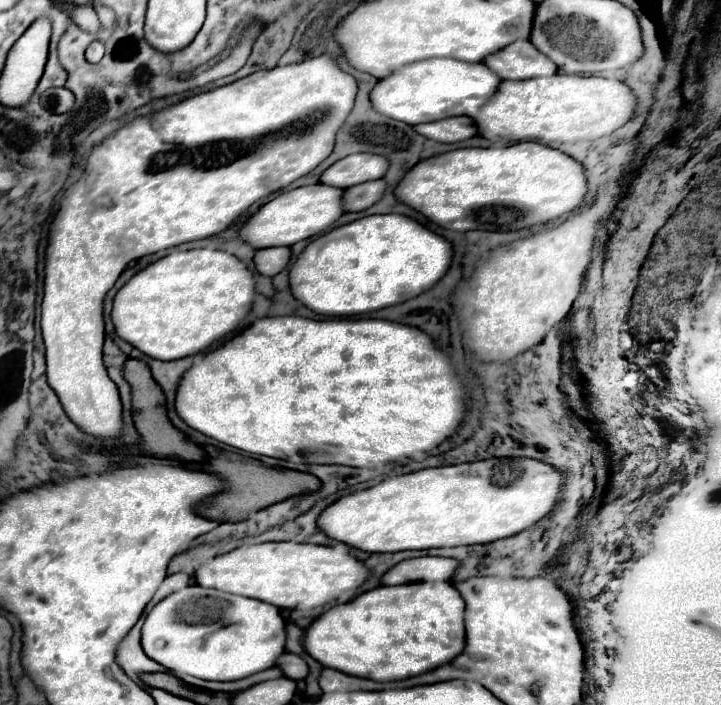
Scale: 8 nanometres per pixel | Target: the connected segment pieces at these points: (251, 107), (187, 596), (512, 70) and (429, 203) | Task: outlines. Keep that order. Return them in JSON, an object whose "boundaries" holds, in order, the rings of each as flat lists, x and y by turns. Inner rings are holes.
{"boundaries":[[[321,54,315,58,307,58,303,62,275,66,271,70,259,70,255,74,249,74,249,76,233,82,233,84,191,96,175,106,169,106,169,108,157,112,157,114,137,118,135,122,127,124,125,128,121,128,113,136,107,136,99,146,93,148,85,174,81,176,81,180,77,184,73,184,65,192,65,196,61,200,61,208,51,224,49,246,47,246,47,256,45,256,45,288,43,288,45,294,43,294,43,304,41,304,41,332,43,332,43,340,45,340,45,348,47,348,47,380,49,380,51,388,57,392,57,396,63,404,63,410,67,412,71,422,79,424,79,428,83,428,83,432,87,432,89,436,103,438,103,440,117,440,123,434,123,420,121,420,123,418,123,404,119,398,117,384,109,378,107,368,103,364,103,344,105,344,103,300,105,300,107,292,113,288,113,284,117,282,123,268,131,260,137,260,141,256,155,254,159,250,167,250,167,248,173,248,173,246,179,246,185,242,203,240,203,238,209,238,209,236,215,236,215,234,227,230,245,210,249,210,249,206,271,196,273,192,277,192,281,188,287,188,297,178,315,170,333,152,335,134,343,126,349,112,353,110,355,96,357,96,357,80,351,74,343,72,333,56]],[[187,586,179,592,169,594,147,614,141,644,149,658,159,662,173,674,189,674,215,682,233,682,275,666,275,660,285,652,285,640,285,620,281,618,279,608,273,608,273,604,203,586]],[[519,40,483,62,503,80,531,80,557,74,553,60,543,56,529,40]],[[519,142,503,148,459,148,435,158,415,164,405,178,395,188,399,202,415,208,431,222,447,230,491,230,491,232,511,232,525,230,533,224,547,224,557,218,569,216,581,210,589,192,587,176,583,164,575,158,543,146,539,142]]]}

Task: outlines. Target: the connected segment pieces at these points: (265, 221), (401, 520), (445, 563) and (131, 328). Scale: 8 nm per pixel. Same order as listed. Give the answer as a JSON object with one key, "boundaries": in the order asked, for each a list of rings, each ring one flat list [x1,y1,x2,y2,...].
{"boundaries":[[[327,184,303,186,297,190,283,192,259,208,257,214,241,228,241,238,255,248,271,246,293,246,295,242,325,234,331,226,345,214,341,188,331,188]],[[489,458,457,466,427,468,389,478,369,490,343,496,319,516,319,528,329,538,365,552,401,552,489,544,507,536,515,536,531,528,531,524,547,518,563,500,563,486,565,474,561,470,533,458]],[[421,556,413,560,403,560,383,576,383,584,397,586,409,582,447,582,453,578,459,562,453,558,433,558]],[[187,250,187,252,173,252,153,264,149,264,145,270,141,270,139,274,135,274,115,296,113,300,113,324,115,324,115,330,117,334,127,340,129,344,133,344,135,348,139,348,143,354,151,356,151,358,157,358,157,360,179,360,183,356,193,356,193,354,199,354,203,350,207,350,211,344,235,334,241,330,241,322,247,318,251,306,253,306,253,300,255,300,255,280,253,280,253,274,247,270,247,266,235,258,233,254,227,254,227,252,219,252,219,250]]]}

